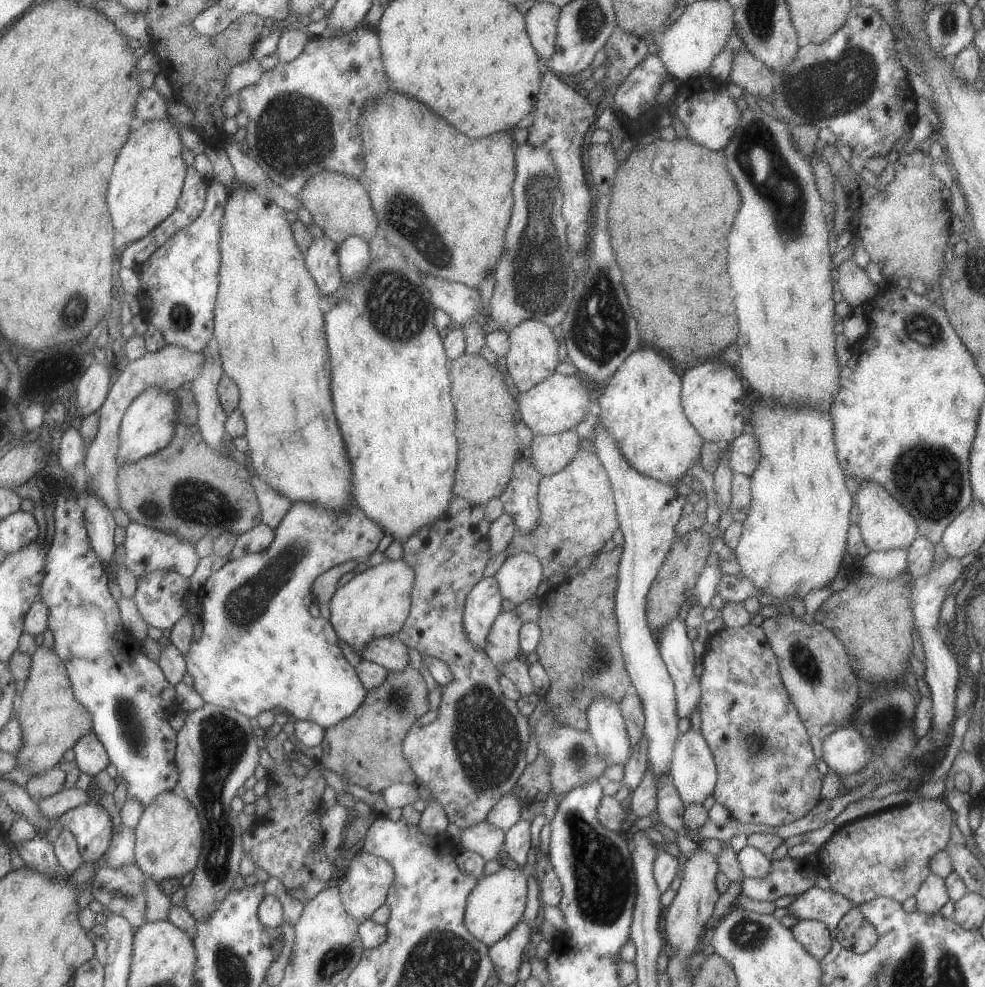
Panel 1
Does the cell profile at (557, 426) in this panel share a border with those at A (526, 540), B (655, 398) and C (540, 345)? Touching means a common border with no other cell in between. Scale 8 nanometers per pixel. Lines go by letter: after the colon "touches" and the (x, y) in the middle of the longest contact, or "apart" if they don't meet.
A: apart
B: touches (596, 401)
C: touches (536, 383)

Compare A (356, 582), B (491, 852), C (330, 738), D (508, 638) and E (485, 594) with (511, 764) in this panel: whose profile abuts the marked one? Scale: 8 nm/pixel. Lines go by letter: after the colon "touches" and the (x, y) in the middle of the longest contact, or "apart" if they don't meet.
A: touches (409, 594)
B: touches (472, 825)
C: touches (402, 754)
D: touches (489, 658)
E: touches (461, 617)

